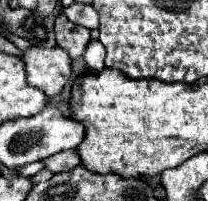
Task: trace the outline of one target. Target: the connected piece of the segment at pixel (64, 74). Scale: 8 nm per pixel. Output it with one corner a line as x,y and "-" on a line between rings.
33,47
25,51
23,61
27,65
27,81
43,89
51,99
63,91
71,77
71,57
61,47

